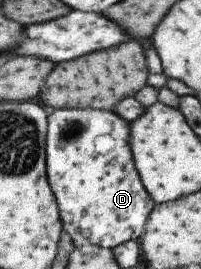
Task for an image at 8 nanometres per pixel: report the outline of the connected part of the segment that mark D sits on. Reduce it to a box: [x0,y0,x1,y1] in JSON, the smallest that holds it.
[45,108,155,249]

